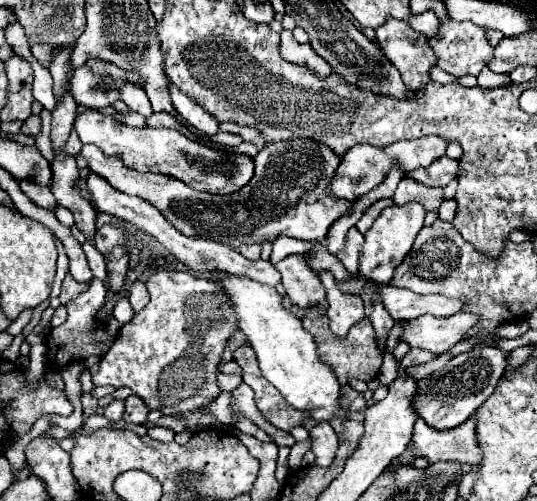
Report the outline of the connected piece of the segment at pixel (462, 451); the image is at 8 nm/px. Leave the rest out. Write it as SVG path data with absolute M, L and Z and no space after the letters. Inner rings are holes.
M472 415L468 421L454 429L438 431L424 423L424 419L416 419L412 441L416 445L418 455L426 457L428 463L440 459L454 459L468 465L478 465L482 461L482 447L476 439L476 417Z

